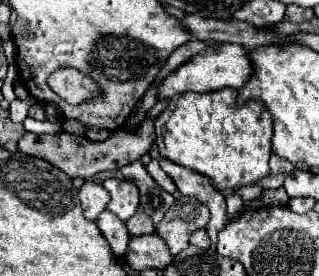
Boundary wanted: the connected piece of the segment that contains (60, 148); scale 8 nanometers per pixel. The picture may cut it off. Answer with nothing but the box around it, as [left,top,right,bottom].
[18,120,156,178]

